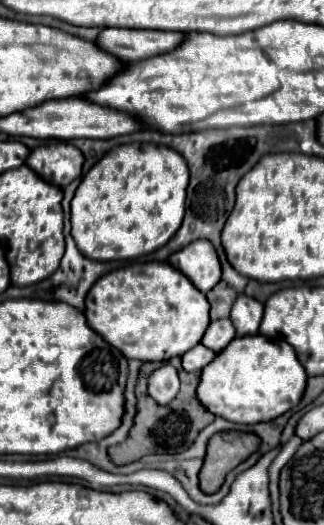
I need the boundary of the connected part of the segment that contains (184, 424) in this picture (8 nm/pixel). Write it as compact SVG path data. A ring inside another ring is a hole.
M172 357L168 361L170 365L174 365L178 369L178 375L180 375L180 381L182 381L182 387L176 395L176 399L168 405L158 405L146 391L146 381L148 381L148 375L160 367L160 363L144 363L144 367L140 367L140 375L138 375L138 381L136 381L136 415L134 415L134 425L126 437L124 443L120 445L114 445L108 449L108 457L114 465L126 465L126 463L132 463L132 461L138 461L140 457L144 455L150 455L150 453L182 453L186 451L196 435L214 421L214 415L208 413L204 407L200 407L200 401L196 399L196 385L200 381L200 373L186 373L180 365L180 357Z

